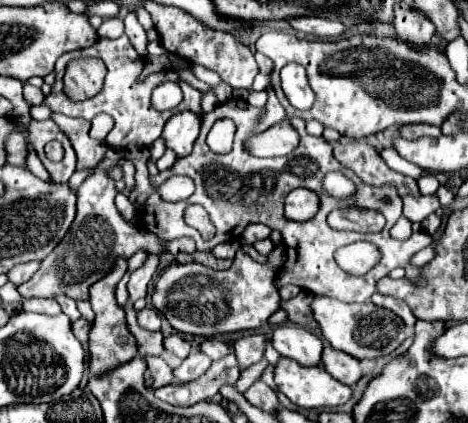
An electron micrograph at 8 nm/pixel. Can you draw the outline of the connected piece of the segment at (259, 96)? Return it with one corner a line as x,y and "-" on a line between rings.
263,90
263,91
250,91
249,96
246,101
249,105
257,107
262,112
264,112
267,99
268,99
268,95
265,90

